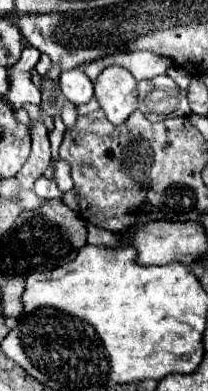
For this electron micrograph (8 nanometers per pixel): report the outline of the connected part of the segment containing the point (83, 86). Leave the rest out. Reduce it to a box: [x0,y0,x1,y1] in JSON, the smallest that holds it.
[59,68,93,104]

